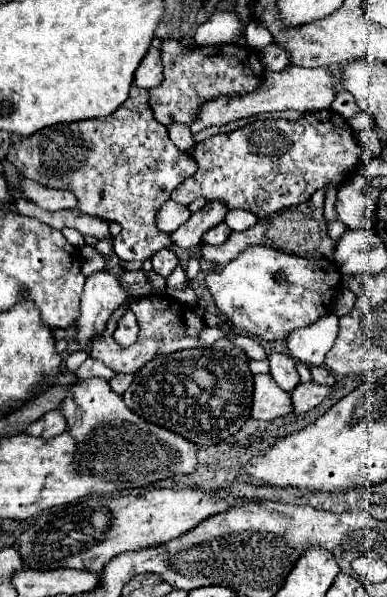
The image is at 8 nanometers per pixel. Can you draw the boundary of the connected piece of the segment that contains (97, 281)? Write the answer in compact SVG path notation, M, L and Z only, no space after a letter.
M98 271L94 275L90 275L86 279L86 285L84 285L84 293L82 293L82 299L80 299L80 317L76 321L76 343L80 345L88 345L94 337L102 335L104 329L106 329L106 323L110 319L110 315L122 305L128 301L126 297L128 293L118 285L118 279L114 275L110 275L108 271Z

